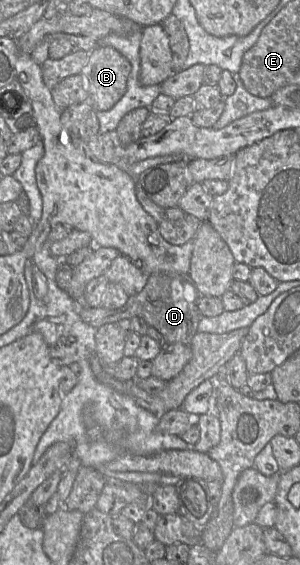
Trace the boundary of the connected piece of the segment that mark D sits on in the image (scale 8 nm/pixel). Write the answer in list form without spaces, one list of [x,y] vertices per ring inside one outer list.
[[[155,272],[149,275],[145,287],[129,297],[125,305],[117,309],[104,307],[83,307],[79,309],[81,319],[99,328],[107,323],[116,323],[123,319],[138,316],[147,324],[158,330],[166,344],[183,343],[191,345],[192,338],[198,332],[198,324],[203,316],[198,308],[200,294],[189,274],[174,272]]]

